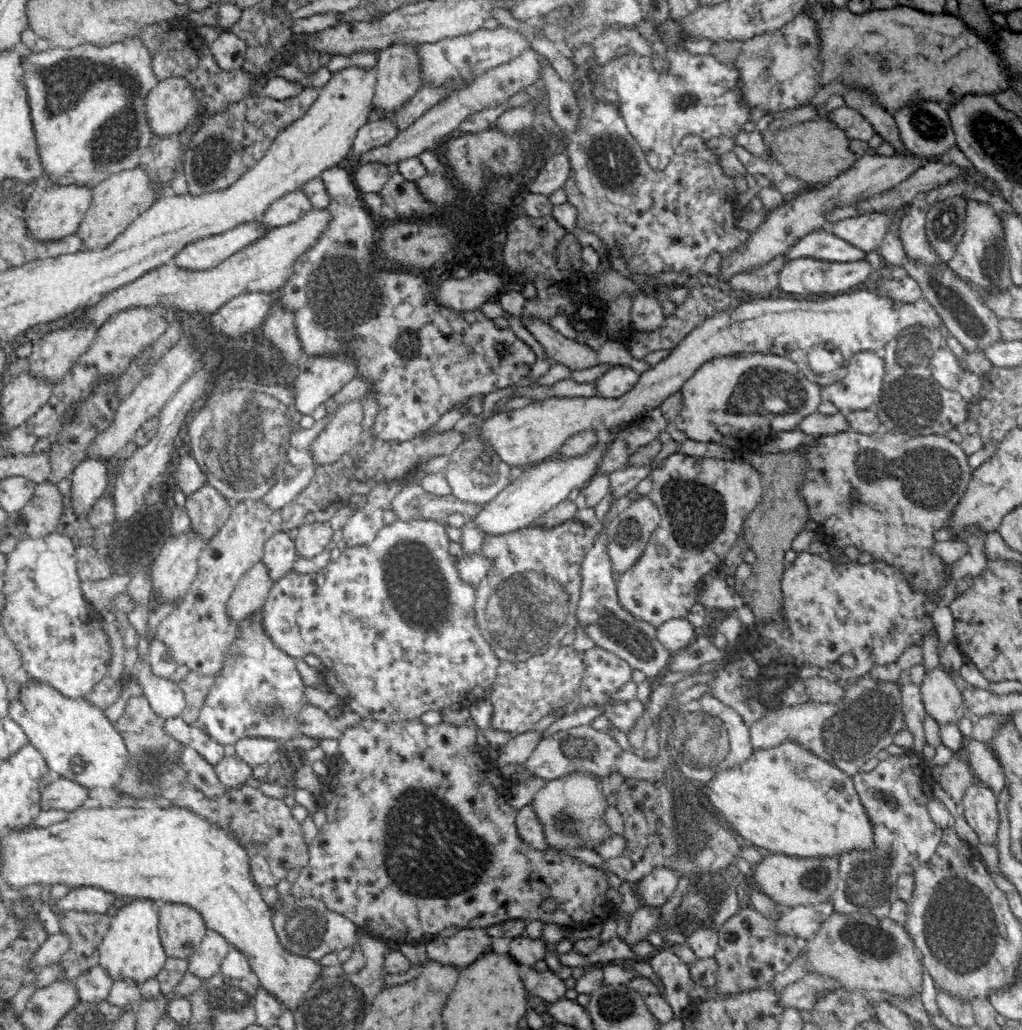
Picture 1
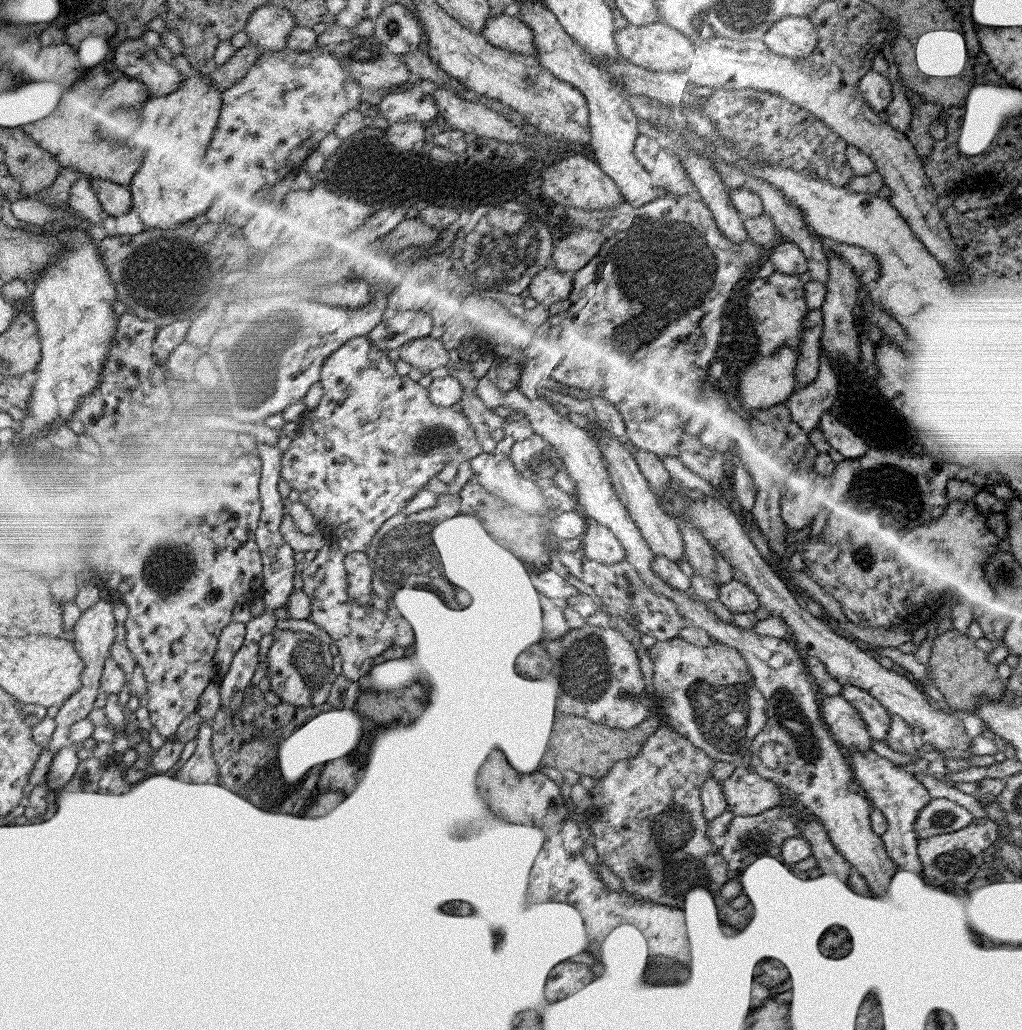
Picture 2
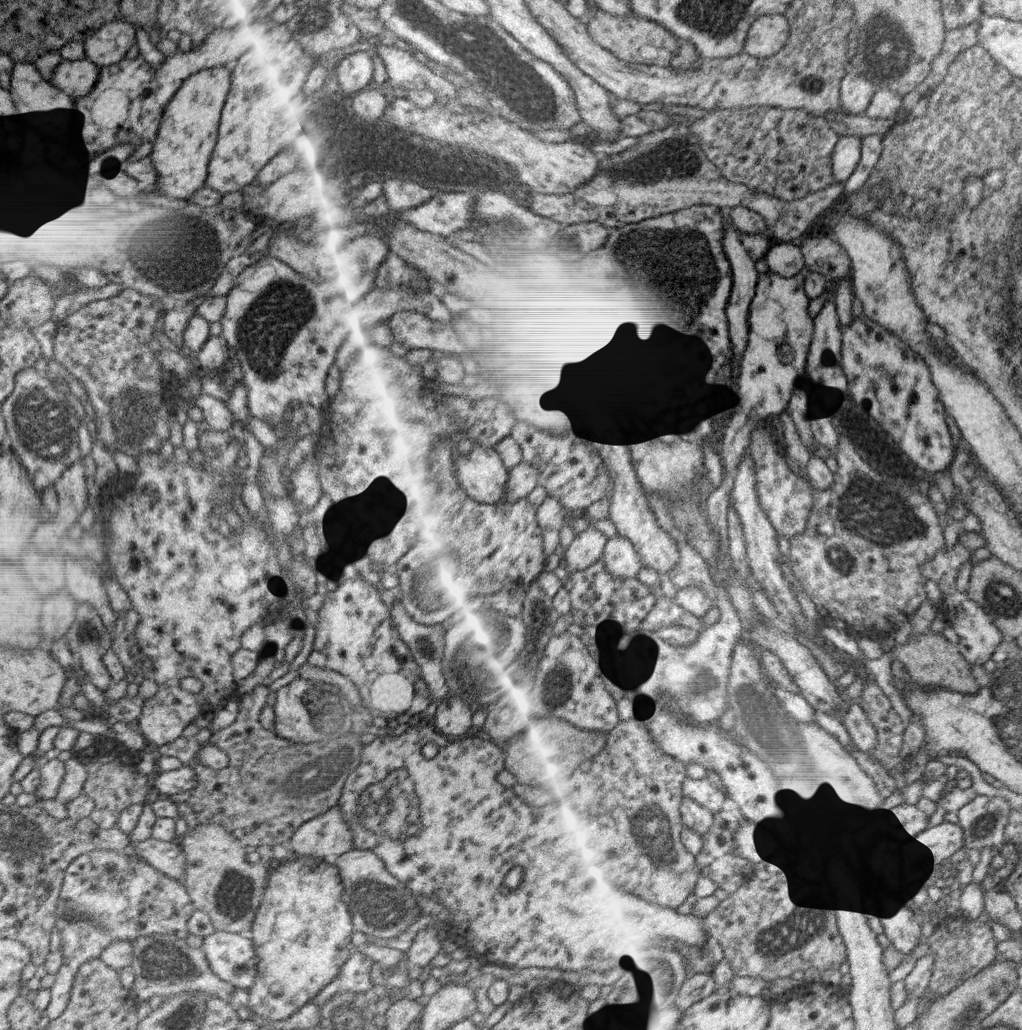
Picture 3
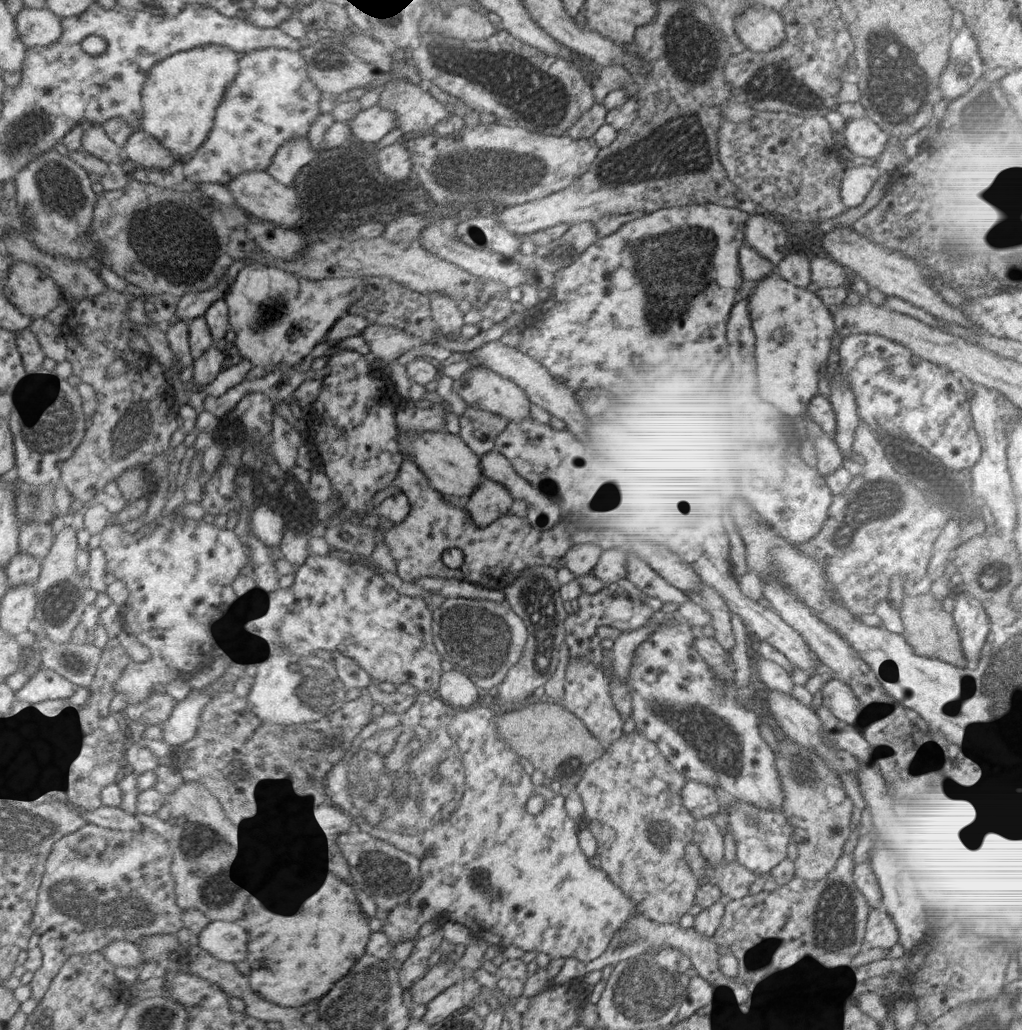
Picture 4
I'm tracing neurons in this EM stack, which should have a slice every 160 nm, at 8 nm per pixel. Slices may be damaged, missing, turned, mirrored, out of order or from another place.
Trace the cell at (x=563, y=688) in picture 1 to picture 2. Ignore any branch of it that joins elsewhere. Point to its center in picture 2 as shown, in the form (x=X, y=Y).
(x=359, y=567)

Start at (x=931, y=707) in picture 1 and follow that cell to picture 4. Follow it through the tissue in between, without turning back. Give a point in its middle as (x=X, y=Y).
(x=461, y=995)

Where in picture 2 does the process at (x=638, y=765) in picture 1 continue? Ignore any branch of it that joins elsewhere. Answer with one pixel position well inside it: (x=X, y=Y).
(x=301, y=670)

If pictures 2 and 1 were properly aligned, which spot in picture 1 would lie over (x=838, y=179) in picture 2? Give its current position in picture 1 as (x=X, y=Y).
(x=306, y=111)

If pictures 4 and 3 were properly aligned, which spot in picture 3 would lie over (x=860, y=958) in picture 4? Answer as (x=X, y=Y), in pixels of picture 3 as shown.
(x=843, y=949)

